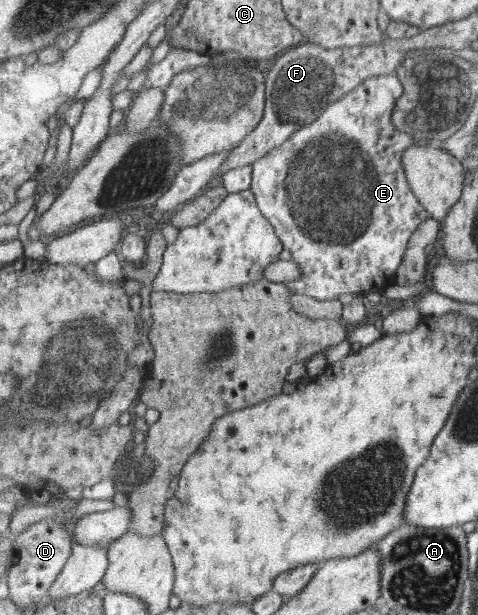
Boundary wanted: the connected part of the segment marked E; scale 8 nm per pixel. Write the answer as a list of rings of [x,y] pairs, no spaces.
[[[395,74],[372,76],[352,90],[352,93],[348,93],[348,97],[337,101],[336,105],[331,105],[322,115],[315,117],[304,129],[297,130],[297,133],[286,144],[276,147],[267,156],[253,164],[251,190],[255,193],[255,201],[259,203],[260,212],[275,226],[284,248],[289,249],[292,259],[300,267],[301,277],[287,284],[292,295],[310,295],[310,297],[316,297],[318,301],[330,301],[336,300],[338,295],[344,295],[344,293],[366,292],[373,298],[384,289],[396,284],[398,267],[404,263],[412,235],[418,231],[420,224],[424,224],[431,217],[411,189],[404,168],[405,152],[412,145],[410,135],[398,131],[392,123],[392,109],[396,101],[403,96],[403,91],[403,82],[398,80]]]

